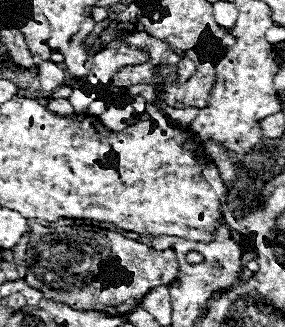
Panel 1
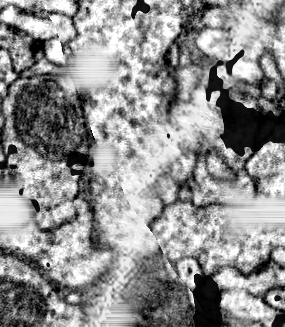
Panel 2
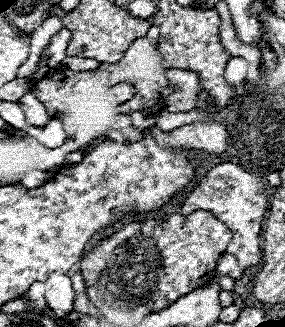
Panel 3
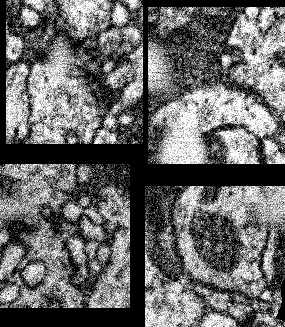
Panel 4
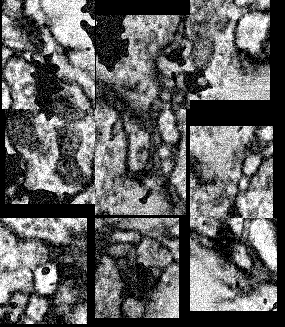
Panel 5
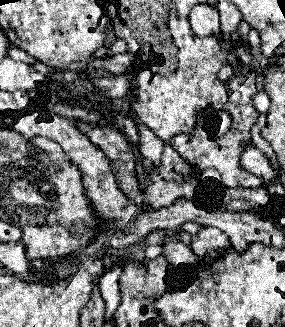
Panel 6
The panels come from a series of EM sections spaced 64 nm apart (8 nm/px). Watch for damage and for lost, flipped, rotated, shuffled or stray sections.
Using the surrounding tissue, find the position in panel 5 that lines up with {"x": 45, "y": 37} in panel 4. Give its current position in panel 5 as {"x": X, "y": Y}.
{"x": 233, "y": 240}

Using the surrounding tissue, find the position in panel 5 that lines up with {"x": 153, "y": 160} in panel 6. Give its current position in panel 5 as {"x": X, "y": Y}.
{"x": 167, "y": 152}

